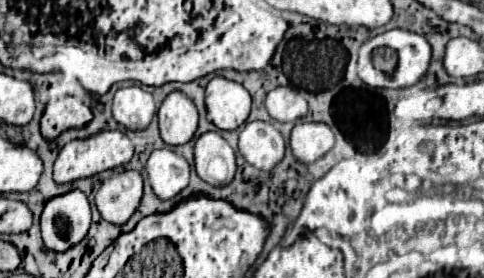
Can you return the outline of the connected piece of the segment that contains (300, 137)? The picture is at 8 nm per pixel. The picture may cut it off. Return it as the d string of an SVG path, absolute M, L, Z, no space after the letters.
M302 121L292 129L290 147L298 161L314 163L334 147L334 133L322 121Z

